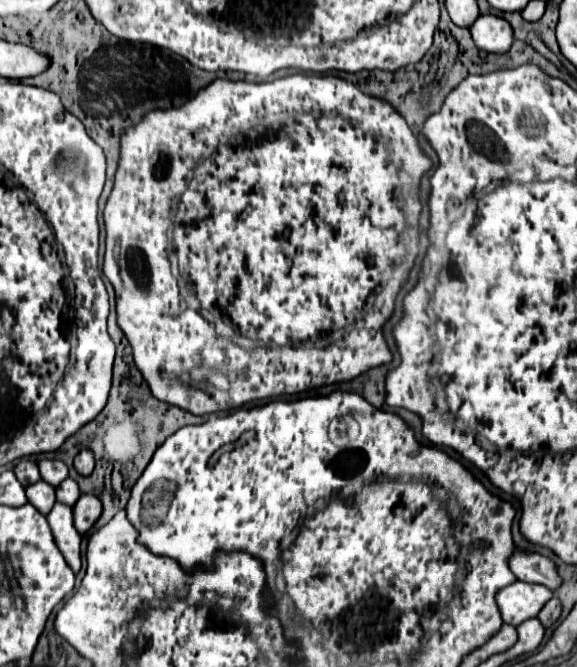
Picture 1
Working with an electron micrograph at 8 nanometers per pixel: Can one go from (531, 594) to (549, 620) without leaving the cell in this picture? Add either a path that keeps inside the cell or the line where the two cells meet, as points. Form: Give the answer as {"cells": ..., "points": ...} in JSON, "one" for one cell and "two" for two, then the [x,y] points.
{"cells":"two","points":[[537,618],[542,607],[555,596]]}

